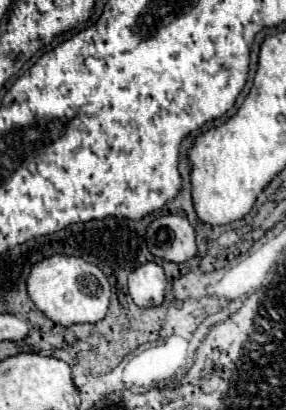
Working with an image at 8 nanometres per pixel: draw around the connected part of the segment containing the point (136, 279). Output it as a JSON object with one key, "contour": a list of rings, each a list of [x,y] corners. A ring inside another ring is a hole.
{"contour":[[[147,262],[129,274],[129,294],[141,308],[161,306],[165,300],[167,278],[157,262]]]}

